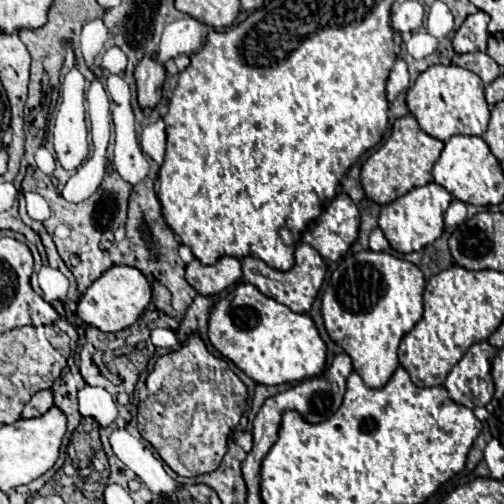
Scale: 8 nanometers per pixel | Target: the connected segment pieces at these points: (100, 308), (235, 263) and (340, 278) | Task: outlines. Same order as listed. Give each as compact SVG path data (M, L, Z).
M112 266L78 300L76 316L102 332L118 332L132 326L150 304L152 288L144 274L132 266Z
M222 256L210 266L204 266L200 264L198 258L194 258L186 266L186 282L204 296L218 294L230 284L236 284L240 278L242 278L240 260L232 256Z
M350 252L332 272L322 296L324 326L352 358L366 386L382 388L398 368L398 344L422 318L424 286L420 268L390 252Z

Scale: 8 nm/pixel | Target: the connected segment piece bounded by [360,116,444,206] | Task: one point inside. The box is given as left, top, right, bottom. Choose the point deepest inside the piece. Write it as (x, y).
(405, 160)

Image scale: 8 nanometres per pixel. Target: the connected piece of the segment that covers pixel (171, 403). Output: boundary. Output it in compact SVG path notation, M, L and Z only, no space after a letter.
M190 334L186 344L170 352L162 358L158 358L154 370L150 372L148 380L148 398L138 404L138 430L140 434L158 450L162 460L180 476L194 478L204 472L212 472L222 462L222 456L226 454L226 440L240 422L240 416L246 408L246 386L238 380L238 376L228 368L228 364L222 358L216 358L208 352L206 344L196 336Z

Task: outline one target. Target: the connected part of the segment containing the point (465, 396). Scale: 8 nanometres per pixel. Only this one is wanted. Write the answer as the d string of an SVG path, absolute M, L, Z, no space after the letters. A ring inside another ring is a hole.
M468 350L462 360L450 370L446 376L446 390L450 398L462 406L476 408L486 406L494 394L494 382L490 374L490 360L494 358L496 350L488 354L484 360L484 350Z

